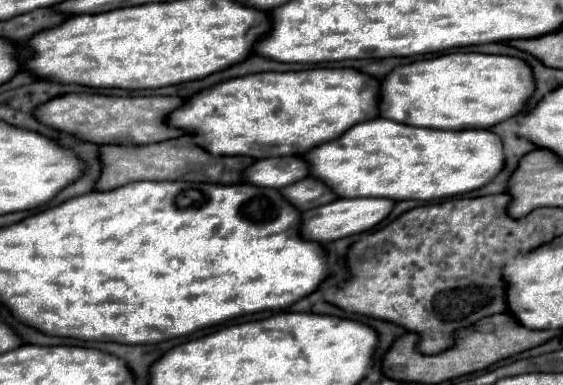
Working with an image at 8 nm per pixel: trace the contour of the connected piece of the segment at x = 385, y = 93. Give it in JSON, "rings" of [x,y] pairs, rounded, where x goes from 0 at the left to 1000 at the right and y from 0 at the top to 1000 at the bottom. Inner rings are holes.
{"rings":[[[794,138],[705,169],[677,205],[673,288],[680,309],[766,335],[865,335],[911,304],[947,247],[950,216],[933,158],[901,143]]]}

